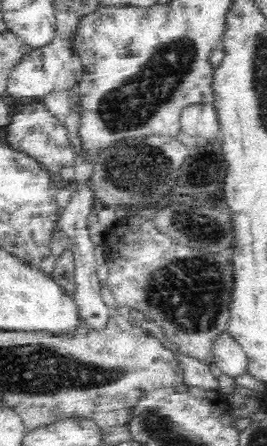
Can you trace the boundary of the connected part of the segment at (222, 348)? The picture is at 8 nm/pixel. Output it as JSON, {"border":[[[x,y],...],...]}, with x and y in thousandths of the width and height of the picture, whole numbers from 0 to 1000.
{"border":[[[846,744],[809,758],[794,780],[801,809],[831,839],[884,848],[929,830],[929,800],[903,776]]]}

